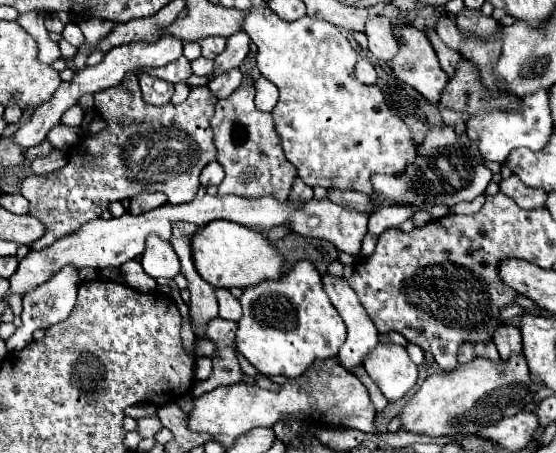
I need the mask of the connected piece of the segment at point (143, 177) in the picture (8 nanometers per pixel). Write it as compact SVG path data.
M132 73L124 79L124 89L106 89L94 93L94 107L98 115L104 119L106 127L100 133L90 133L82 139L82 143L70 151L68 163L48 175L28 175L22 181L22 195L30 201L30 215L40 219L46 225L46 233L42 239L30 245L30 249L46 249L54 241L64 235L70 235L92 219L98 219L102 211L108 209L112 201L124 201L142 193L164 193L170 203L188 203L196 197L200 187L200 171L216 159L214 147L214 129L210 127L210 119L214 115L214 93L208 87L192 87L190 95L184 103L172 105L166 103L162 107L154 107L144 103L138 87L138 77Z

